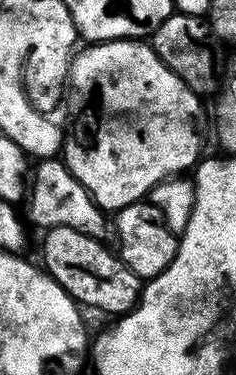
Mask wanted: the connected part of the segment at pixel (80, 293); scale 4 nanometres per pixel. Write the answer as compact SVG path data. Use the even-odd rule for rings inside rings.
M52 227L42 239L41 266L45 274L53 277L71 299L83 308L95 307L98 311L107 311L113 317L121 317L133 311L142 298L144 281L113 250L110 251L101 239L80 233L67 227Z

